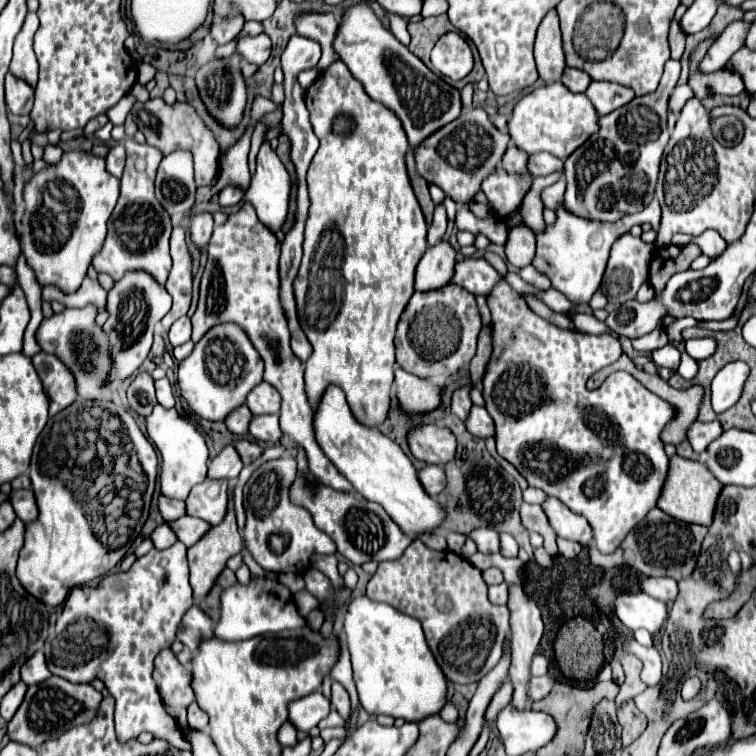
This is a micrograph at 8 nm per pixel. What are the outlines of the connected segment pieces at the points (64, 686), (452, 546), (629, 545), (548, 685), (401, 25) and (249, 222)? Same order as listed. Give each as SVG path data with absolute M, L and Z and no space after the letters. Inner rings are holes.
M49 677L47 681L43 681L39 685L31 685L27 689L23 703L19 705L17 713L13 715L13 719L7 725L7 735L11 741L25 743L25 745L37 749L37 747L41 747L41 743L61 737L71 727L91 723L99 711L101 699L103 699L103 695L99 691L95 691L91 685L75 685L75 683L67 683L65 679L59 679L59 677Z
M449 533L447 535L447 550L455 551L455 553L461 553L461 547L465 545L465 535L459 535L459 533Z
M655 507L647 515L647 519L643 519L643 523L639 523L639 527L635 527L635 531L627 535L627 539L621 543L621 547L615 553L601 555L595 545L589 545L589 555L593 565L601 565L605 569L631 567L649 577L673 577L681 581L695 571L705 535L707 535L707 527L677 521L671 515L665 515L659 507Z
M549 675L545 677L531 677L531 683L529 683L529 697L533 701L539 701L543 697L547 697L547 693L551 693L555 685L555 679L551 679Z
M385 11L385 17L389 19L389 25L391 25L391 33L403 43L403 45L409 45L409 33L407 33L407 23L395 15L395 13L389 13Z
M243 201L239 211L227 215L227 223L213 229L213 237L207 247L209 259L203 271L199 305L193 321L193 343L197 343L211 327L221 323L239 325L253 347L265 361L265 381L271 383L283 397L281 407L281 431L289 435L299 447L305 449L311 473L323 483L339 491L351 491L351 483L339 475L335 465L323 455L313 433L313 413L303 391L303 363L291 351L291 333L285 317L285 309L279 299L279 257L281 241L269 231L257 217L253 205Z

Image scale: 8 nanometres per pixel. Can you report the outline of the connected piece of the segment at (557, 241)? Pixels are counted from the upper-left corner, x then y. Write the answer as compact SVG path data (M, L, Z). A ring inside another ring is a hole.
M653 199L643 213L639 215L627 215L619 223L599 223L589 219L579 219L565 211L565 207L559 207L557 211L557 223L553 227L547 227L545 233L537 233L537 255L535 255L535 267L543 271L555 289L559 289L575 307L589 305L595 291L601 287L601 279L605 273L605 265L609 259L611 245L625 235L633 225L639 223L651 223L653 231L659 231L661 223L661 205L657 199Z

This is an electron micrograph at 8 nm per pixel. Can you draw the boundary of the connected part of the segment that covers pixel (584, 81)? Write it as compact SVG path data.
M569 67L569 71L567 73L563 73L563 79L561 79L571 91L575 91L575 93L583 93L583 91L587 91L587 87L589 87L589 83L591 83L591 77L583 71L583 69L571 69Z

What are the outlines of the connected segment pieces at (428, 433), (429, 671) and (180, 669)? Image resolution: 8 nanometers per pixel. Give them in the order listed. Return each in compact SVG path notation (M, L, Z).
M423 425L409 433L409 447L417 459L425 463L445 465L455 459L457 439L447 427Z
M355 597L347 605L345 613L345 633L347 633L347 645L351 653L353 663L353 679L357 685L359 701L363 709L371 715L391 715L391 717L403 717L409 723L419 723L427 719L429 715L437 715L447 703L447 677L443 675L441 667L437 665L425 635L423 627L417 619L411 619L407 615L399 615L393 607L385 603L371 601L367 597Z
M163 649L155 659L153 679L159 687L167 711L173 715L183 731L185 728L188 730L187 707L195 701L195 693L191 687L191 669L183 667L171 649Z

